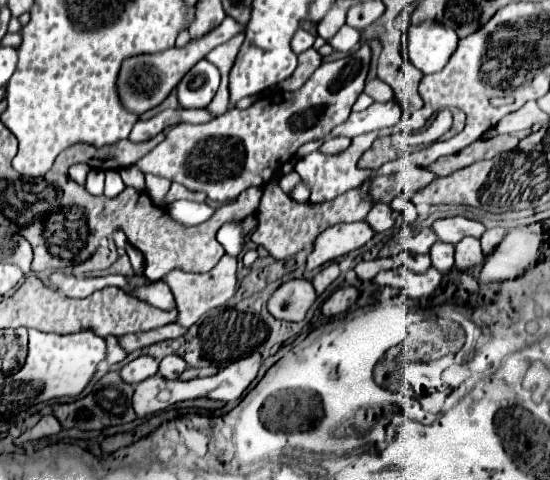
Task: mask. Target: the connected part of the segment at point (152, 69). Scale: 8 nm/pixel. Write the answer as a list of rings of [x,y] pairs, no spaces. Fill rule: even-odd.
[[[225,18],[221,26],[217,26],[213,32],[209,32],[207,36],[203,36],[201,40],[191,40],[185,48],[173,48],[161,54],[141,54],[141,56],[133,56],[127,58],[123,62],[123,70],[119,74],[119,96],[123,100],[123,104],[133,110],[135,114],[143,114],[155,106],[159,106],[169,92],[179,84],[179,80],[199,62],[203,60],[215,46],[229,42],[233,36],[237,36],[239,32],[245,32],[243,26],[239,26],[239,22],[235,22],[233,18]]]

